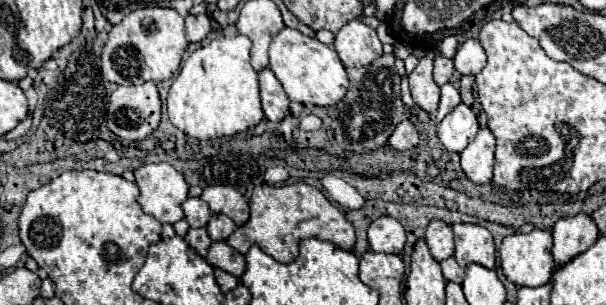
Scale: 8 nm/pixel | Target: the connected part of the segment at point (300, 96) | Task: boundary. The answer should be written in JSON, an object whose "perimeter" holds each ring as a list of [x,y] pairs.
{"perimeter":[[[283,28],[271,42],[269,48],[269,68],[283,84],[289,100],[313,106],[331,106],[337,104],[349,86],[347,72],[337,56],[327,44],[321,44],[317,38],[309,38],[299,30]]]}

